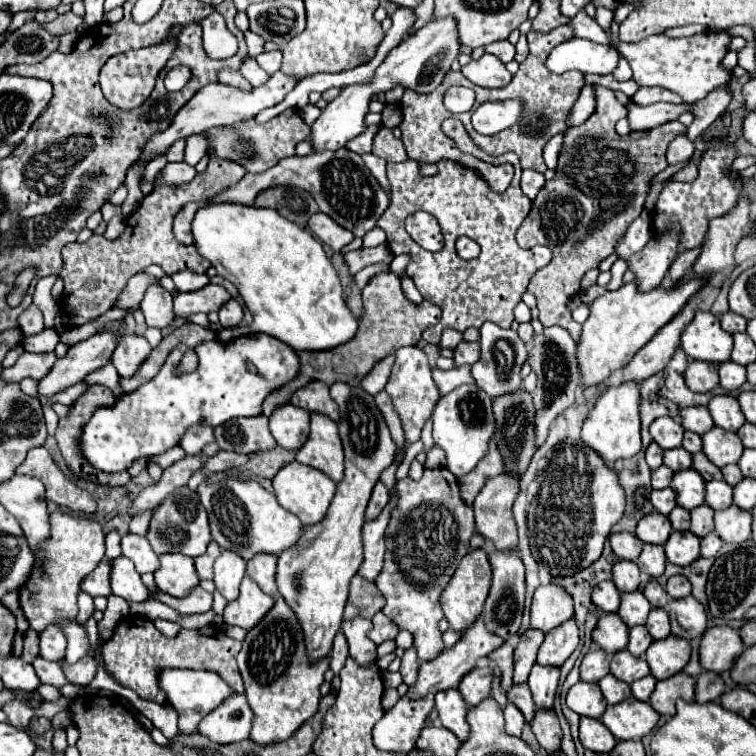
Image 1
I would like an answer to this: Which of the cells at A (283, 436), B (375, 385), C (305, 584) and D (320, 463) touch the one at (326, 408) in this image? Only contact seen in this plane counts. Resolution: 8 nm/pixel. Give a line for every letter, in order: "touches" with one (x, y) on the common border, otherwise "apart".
A: touches (300, 407)
B: apart
C: touches (336, 403)
D: touches (325, 416)

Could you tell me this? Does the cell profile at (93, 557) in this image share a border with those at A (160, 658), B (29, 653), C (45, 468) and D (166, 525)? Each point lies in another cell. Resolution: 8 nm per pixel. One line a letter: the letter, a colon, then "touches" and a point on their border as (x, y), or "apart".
A: apart
B: touches (33, 631)
C: touches (69, 511)
D: apart

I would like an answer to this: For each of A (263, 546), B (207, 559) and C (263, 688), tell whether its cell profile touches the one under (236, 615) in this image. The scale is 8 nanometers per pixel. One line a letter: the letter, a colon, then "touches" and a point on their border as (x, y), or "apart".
A: apart
B: apart
C: touches (264, 616)

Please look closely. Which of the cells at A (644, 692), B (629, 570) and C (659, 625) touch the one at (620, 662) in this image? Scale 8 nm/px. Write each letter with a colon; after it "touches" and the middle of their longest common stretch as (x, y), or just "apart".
A: touches (640, 678)
B: apart
C: apart

